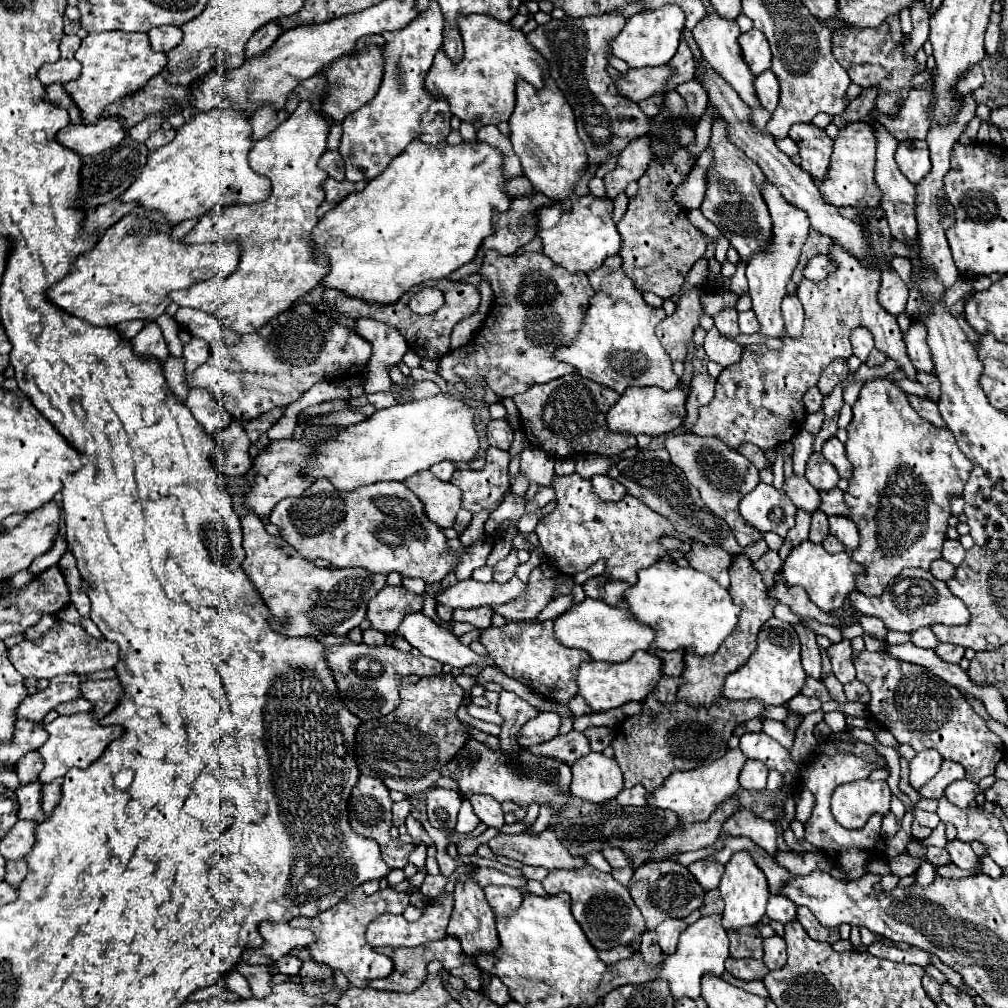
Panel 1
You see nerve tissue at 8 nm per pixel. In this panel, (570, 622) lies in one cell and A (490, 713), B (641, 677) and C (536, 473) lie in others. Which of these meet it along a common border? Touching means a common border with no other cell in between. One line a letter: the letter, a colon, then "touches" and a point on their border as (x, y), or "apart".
A: apart
B: touches (620, 662)
C: apart

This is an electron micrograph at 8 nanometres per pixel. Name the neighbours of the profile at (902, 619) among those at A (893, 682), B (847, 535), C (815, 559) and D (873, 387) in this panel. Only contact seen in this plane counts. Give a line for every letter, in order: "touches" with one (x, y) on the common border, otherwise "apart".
A: apart
B: apart
C: touches (848, 595)
D: touches (891, 582)

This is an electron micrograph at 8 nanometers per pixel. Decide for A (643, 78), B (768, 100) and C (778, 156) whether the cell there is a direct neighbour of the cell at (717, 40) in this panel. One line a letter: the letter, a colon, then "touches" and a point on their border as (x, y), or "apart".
A: apart
B: touches (758, 99)
C: touches (737, 93)

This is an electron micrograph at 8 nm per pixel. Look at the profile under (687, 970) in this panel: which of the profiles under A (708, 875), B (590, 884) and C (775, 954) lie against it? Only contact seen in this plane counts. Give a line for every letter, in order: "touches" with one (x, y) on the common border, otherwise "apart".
A: apart
B: apart
C: apart

